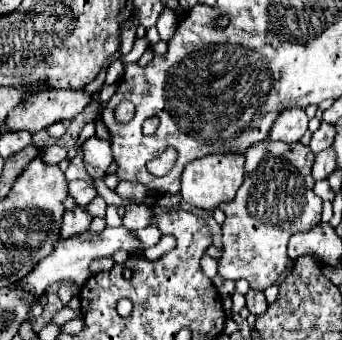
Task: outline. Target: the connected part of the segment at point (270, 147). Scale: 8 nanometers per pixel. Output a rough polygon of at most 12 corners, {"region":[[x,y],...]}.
{"region":[[246,150],[246,180],[222,204],[218,274],[266,290],[292,234],[316,226],[314,152]]}

